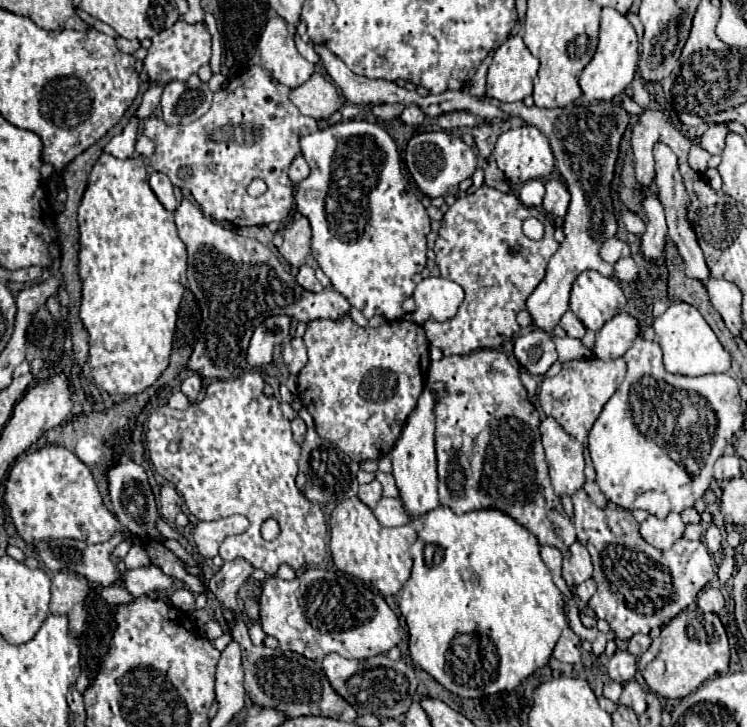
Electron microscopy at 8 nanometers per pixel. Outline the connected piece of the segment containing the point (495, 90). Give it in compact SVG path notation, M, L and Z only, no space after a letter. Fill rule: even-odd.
M519 35L507 39L495 53L487 73L487 97L503 103L523 101L533 91L539 61L529 53Z

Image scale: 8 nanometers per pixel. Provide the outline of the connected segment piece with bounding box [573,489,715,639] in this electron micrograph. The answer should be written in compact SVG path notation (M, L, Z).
M583 489L573 495L573 505L577 541L587 547L595 567L593 581L597 591L589 607L611 625L619 639L631 639L635 633L649 633L653 627L667 625L715 577L713 559L703 541L681 537L673 549L659 551L639 535L639 523L631 511L619 507L599 509Z

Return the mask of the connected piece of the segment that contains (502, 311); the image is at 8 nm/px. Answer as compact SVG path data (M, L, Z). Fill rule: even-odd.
M483 185L473 195L457 199L441 219L439 237L435 241L433 251L437 255L437 265L441 269L441 277L447 277L447 279L459 283L465 291L465 301L461 303L459 311L453 319L449 319L445 323L441 323L441 321L423 323L429 343L433 347L439 347L443 351L443 355L465 355L475 349L497 347L503 341L511 339L513 333L519 331L519 325L515 323L515 315L523 309L527 297L541 283L549 257L553 257L553 253L557 253L557 249L559 249L559 243L553 237L551 221L537 209L523 205L513 193L501 193L493 187ZM527 217L537 217L545 225L545 235L541 241L531 241L529 237L523 235L521 227Z

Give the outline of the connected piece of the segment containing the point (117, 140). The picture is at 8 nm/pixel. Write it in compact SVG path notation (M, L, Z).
M131 117L131 121L127 123L127 127L123 129L123 133L119 133L117 137L113 137L107 145L105 145L105 153L117 157L117 159L127 159L133 157L135 153L135 141L137 141L137 127L139 127L139 119Z

